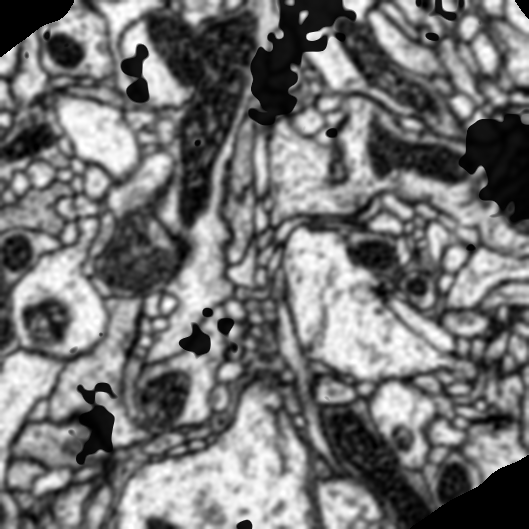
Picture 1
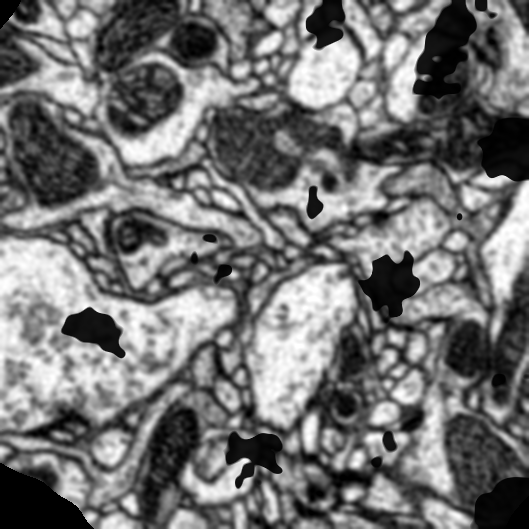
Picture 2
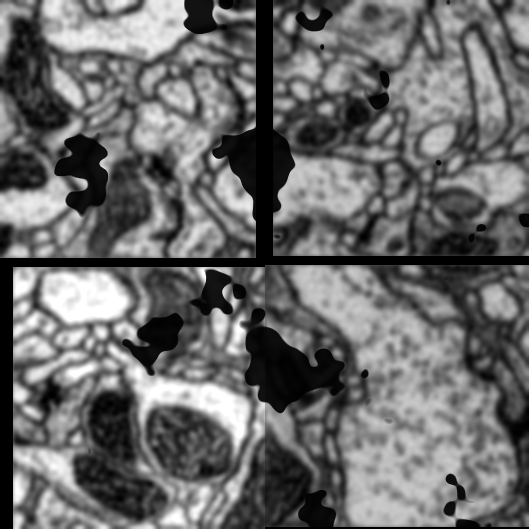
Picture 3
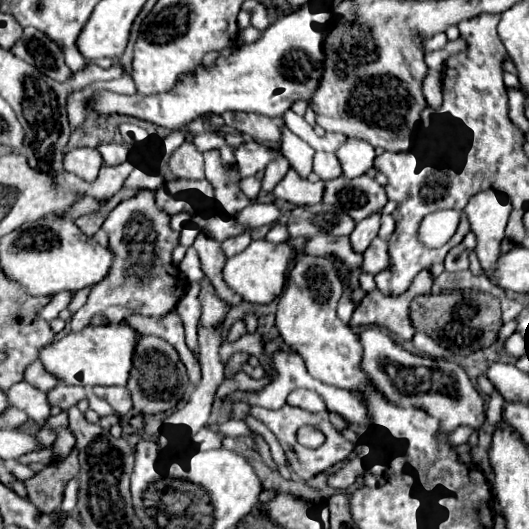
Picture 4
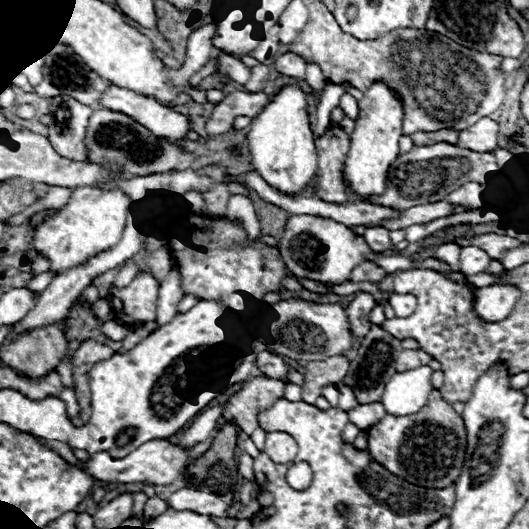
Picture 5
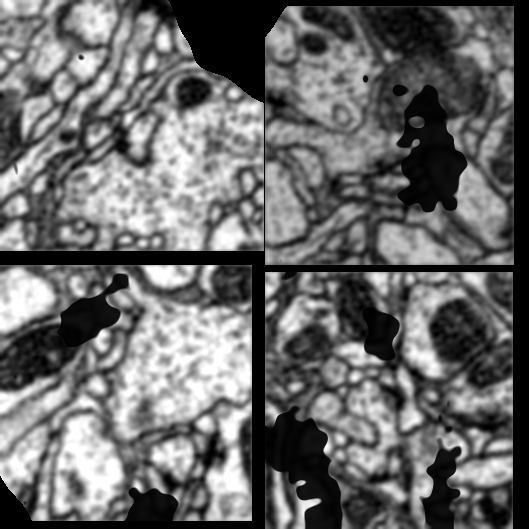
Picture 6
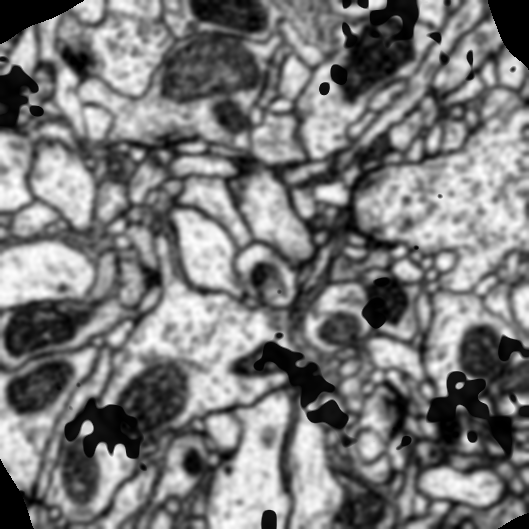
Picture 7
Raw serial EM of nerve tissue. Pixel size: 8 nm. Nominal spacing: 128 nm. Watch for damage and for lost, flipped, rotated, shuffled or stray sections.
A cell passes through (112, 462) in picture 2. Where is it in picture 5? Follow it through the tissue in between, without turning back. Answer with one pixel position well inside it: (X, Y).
(108, 518)

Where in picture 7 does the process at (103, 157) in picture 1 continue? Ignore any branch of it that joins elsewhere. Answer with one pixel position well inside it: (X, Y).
(206, 252)

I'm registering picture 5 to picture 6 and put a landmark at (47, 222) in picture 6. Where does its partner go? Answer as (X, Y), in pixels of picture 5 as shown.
(389, 271)

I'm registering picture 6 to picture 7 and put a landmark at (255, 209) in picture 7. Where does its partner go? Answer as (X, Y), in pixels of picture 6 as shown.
(481, 228)

